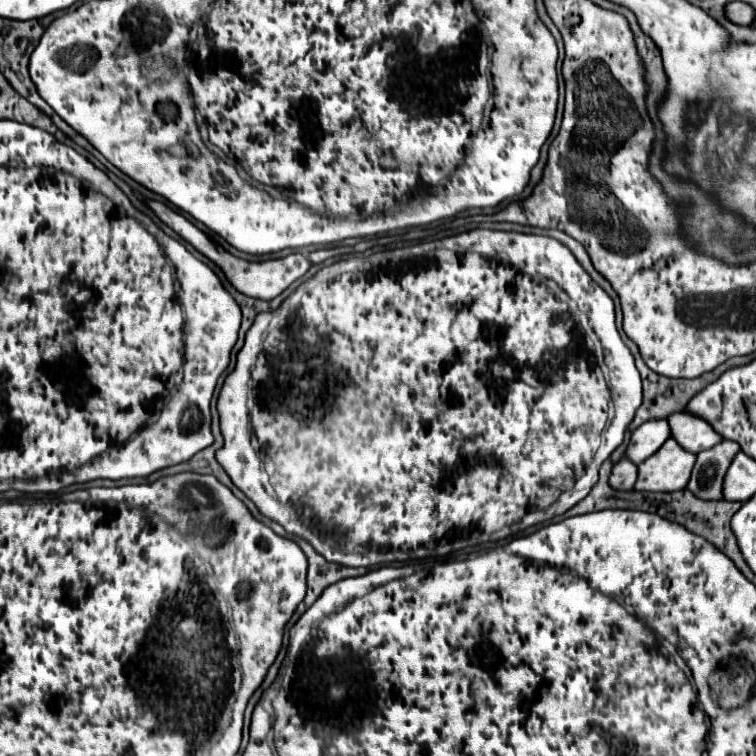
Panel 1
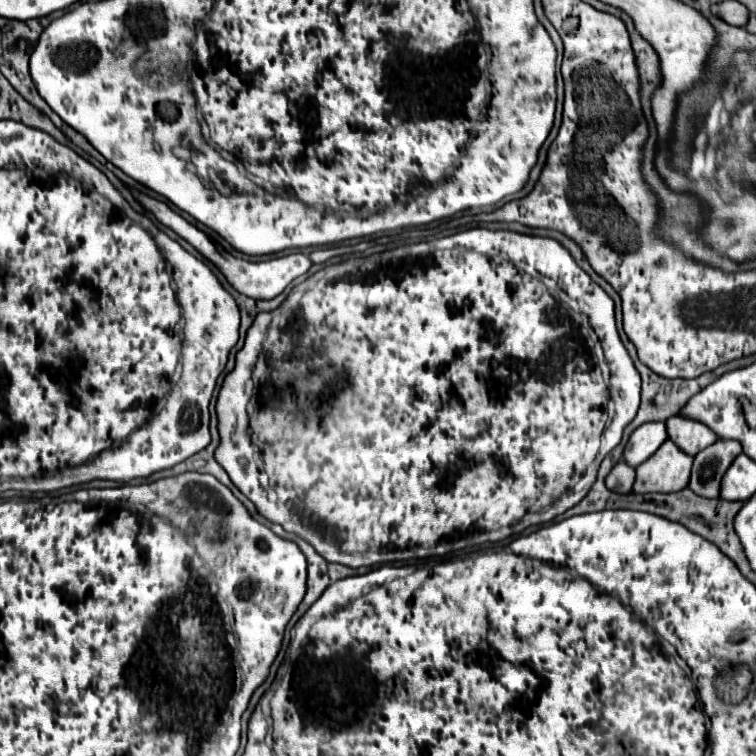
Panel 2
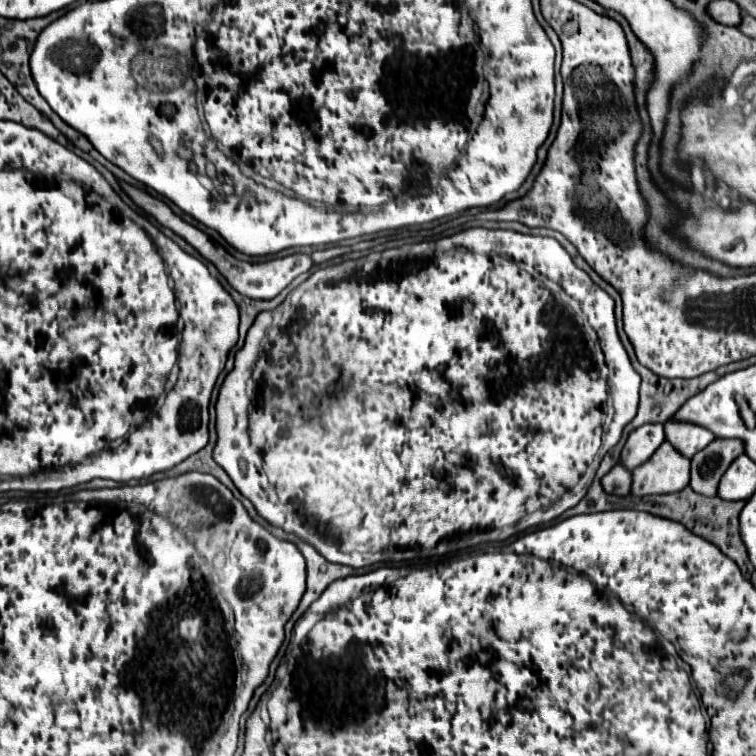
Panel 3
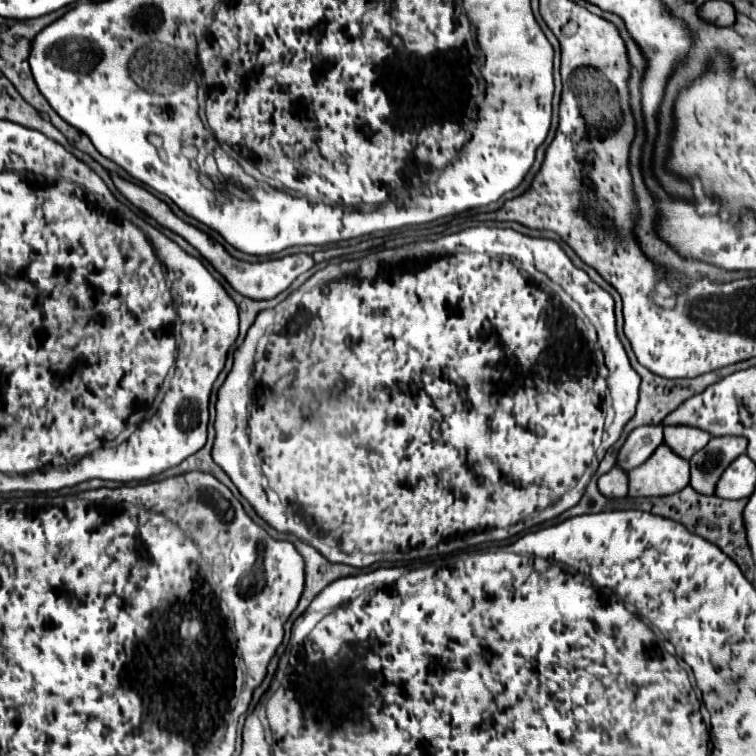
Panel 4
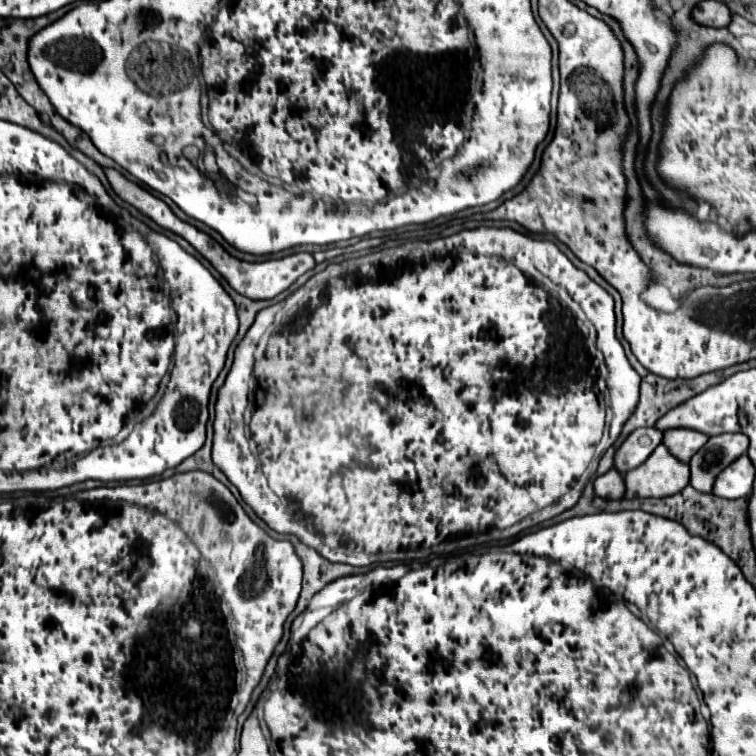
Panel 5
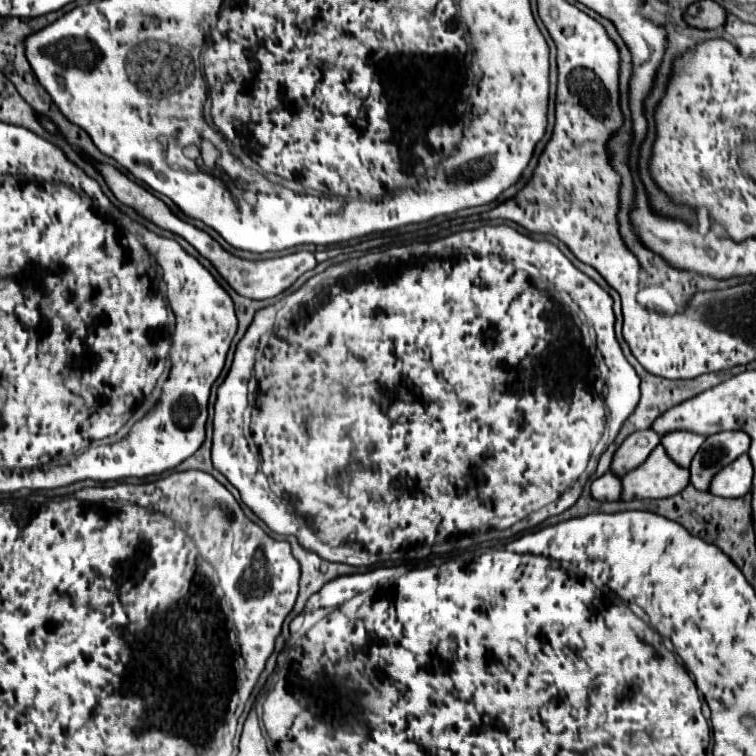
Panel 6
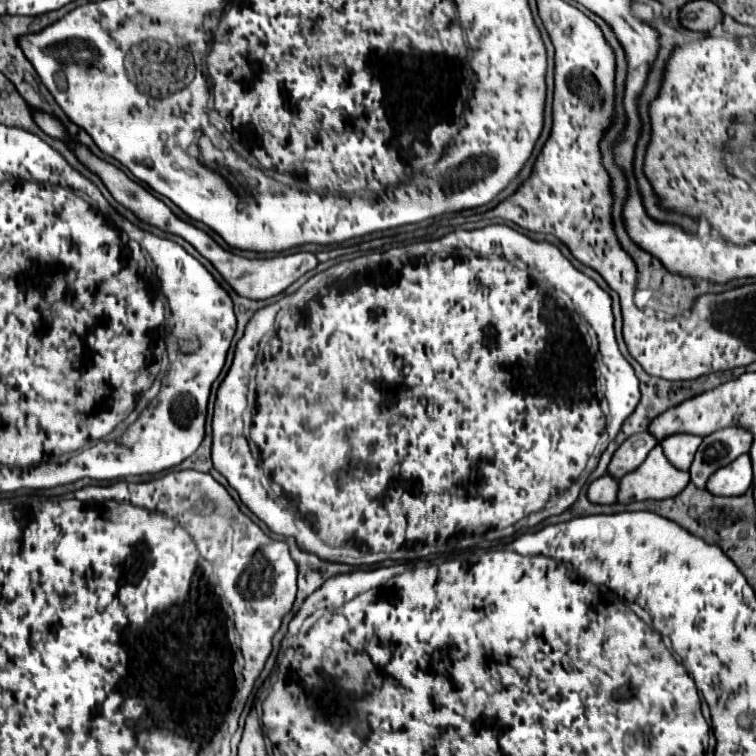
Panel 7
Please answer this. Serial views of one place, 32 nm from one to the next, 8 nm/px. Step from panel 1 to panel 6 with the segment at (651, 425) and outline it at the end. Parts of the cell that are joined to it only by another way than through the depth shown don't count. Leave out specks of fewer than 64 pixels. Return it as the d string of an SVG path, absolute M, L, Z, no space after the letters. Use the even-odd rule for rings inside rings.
M650 428L630 434L622 442L622 446L616 450L610 470L622 478L626 472L638 468L658 444L660 444L660 436L656 432L652 432Z

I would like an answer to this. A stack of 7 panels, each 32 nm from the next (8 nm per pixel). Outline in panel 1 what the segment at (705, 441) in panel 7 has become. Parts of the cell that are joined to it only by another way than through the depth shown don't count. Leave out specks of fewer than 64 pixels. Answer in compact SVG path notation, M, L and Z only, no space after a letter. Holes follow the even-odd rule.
M722 440L716 446L696 454L696 464L692 470L692 478L688 482L688 490L694 496L700 496L702 500L722 498L722 478L738 452L738 442Z

